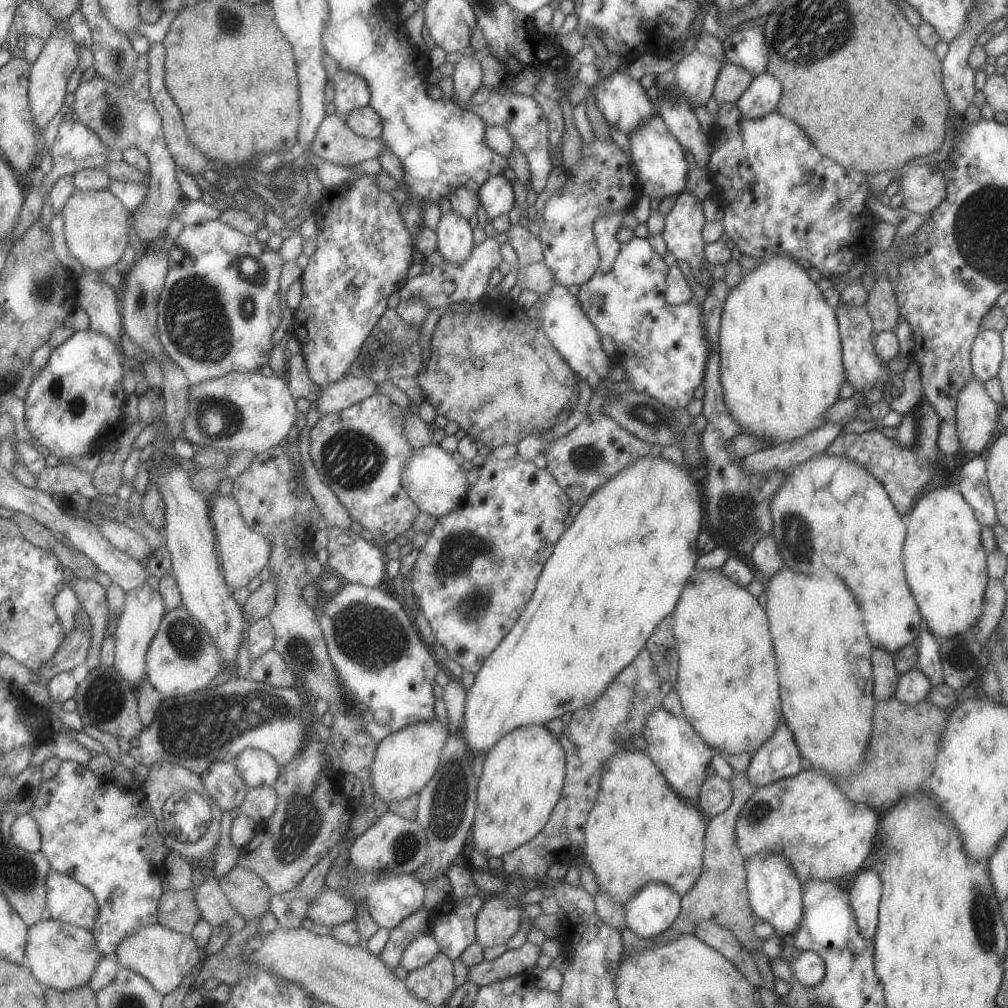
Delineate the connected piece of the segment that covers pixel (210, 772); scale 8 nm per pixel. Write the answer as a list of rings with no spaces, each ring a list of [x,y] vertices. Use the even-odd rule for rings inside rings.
[[[215,761],[200,774],[204,789],[221,811],[237,811],[245,793],[246,784],[230,761]]]

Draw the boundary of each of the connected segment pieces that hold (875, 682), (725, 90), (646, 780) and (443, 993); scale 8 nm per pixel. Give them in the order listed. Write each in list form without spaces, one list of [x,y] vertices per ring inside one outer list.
[[[872,647],[869,661],[872,677],[872,697],[875,701],[886,701],[894,696],[898,681],[898,672],[894,667],[891,653]]]
[[[729,62],[723,63],[712,90],[716,104],[735,103],[745,92],[753,77],[748,70],[742,69],[740,66]]]
[[[635,747],[619,749],[604,762],[595,804],[583,825],[583,858],[593,872],[598,890],[607,893],[623,906],[645,883],[661,883],[677,896],[686,895],[702,871],[704,832],[707,817],[697,806],[688,804],[667,784],[647,754],[634,752]]]
[[[437,953],[431,962],[414,971],[408,971],[404,988],[413,993],[415,998],[430,1005],[447,1004],[455,990],[453,981],[452,960],[444,954]]]

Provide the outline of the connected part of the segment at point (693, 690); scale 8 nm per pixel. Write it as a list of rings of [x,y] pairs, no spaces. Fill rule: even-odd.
[[[719,569],[694,570],[684,584],[671,617],[678,652],[678,671],[673,688],[682,706],[681,715],[704,744],[724,760],[744,752],[754,755],[783,720],[777,692],[776,658],[763,608],[745,587],[737,586]]]

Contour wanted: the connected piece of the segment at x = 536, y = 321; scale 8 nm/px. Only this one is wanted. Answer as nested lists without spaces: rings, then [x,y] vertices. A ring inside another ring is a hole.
[[[497,300],[483,301],[480,308],[469,313],[456,313],[450,310],[449,307],[445,308],[437,324],[432,332],[430,340],[430,352],[429,360],[427,360],[427,366],[425,369],[420,368],[417,374],[417,381],[425,400],[429,401],[431,406],[434,406],[436,413],[444,416],[448,421],[452,420],[457,423],[458,428],[461,428],[467,433],[473,440],[477,440],[480,446],[488,447],[489,450],[504,445],[514,444],[516,445],[522,438],[529,436],[529,434],[542,436],[542,433],[550,432],[551,427],[556,423],[559,423],[564,417],[568,417],[571,414],[573,408],[577,405],[577,399],[579,396],[579,388],[577,379],[574,377],[574,372],[567,366],[567,363],[561,358],[561,355],[553,348],[551,342],[547,338],[547,335],[543,332],[540,325],[540,318],[534,318],[527,320],[519,320],[515,314],[507,312],[507,314],[501,314],[501,310],[507,310],[503,304],[497,302]]]

